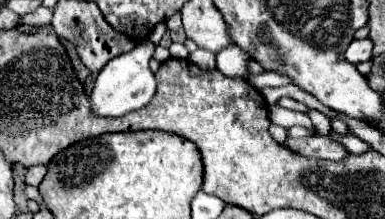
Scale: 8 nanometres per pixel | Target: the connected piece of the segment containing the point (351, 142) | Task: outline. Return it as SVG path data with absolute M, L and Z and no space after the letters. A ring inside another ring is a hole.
M329 133L329 137L337 139L339 143L343 143L351 153L365 153L369 151L369 143L365 143L363 139L359 139L357 135L337 135L337 133Z

